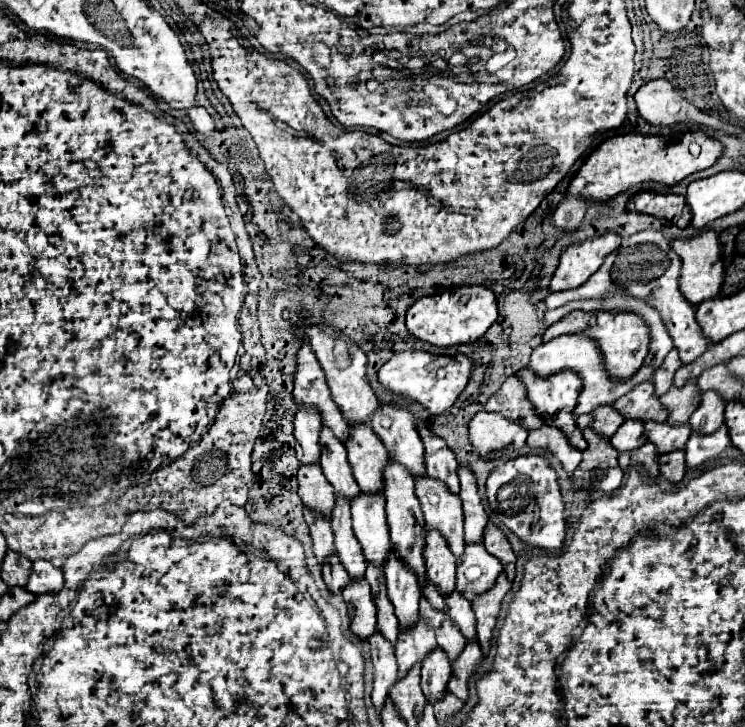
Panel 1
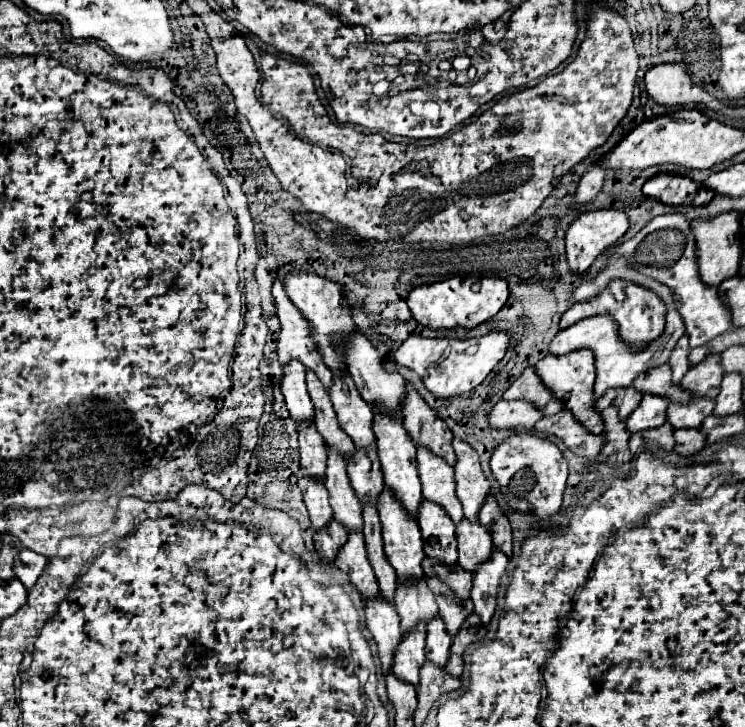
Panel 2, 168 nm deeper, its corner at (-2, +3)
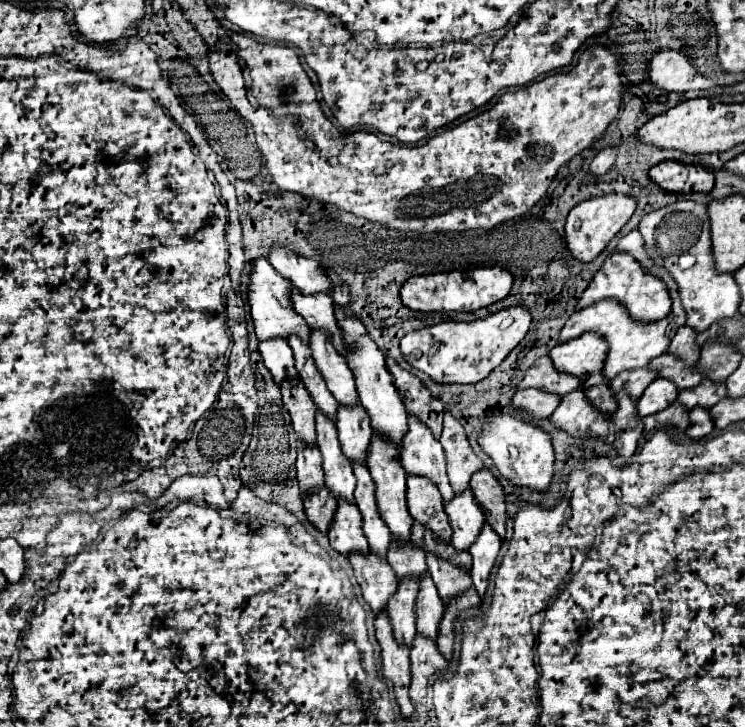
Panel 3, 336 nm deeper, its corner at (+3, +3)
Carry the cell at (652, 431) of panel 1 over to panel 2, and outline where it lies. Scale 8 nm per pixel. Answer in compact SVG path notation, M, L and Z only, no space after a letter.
M693 397L689 403L671 403L667 409L667 421L675 429L693 429L703 423L707 415L715 409L715 399Z

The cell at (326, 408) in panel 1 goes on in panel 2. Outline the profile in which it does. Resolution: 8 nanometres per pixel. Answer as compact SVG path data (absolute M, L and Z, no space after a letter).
M279 279L273 281L273 301L277 307L277 317L281 323L281 331L277 337L277 355L281 363L289 363L291 359L299 359L305 367L311 367L319 381L329 389L331 385L331 371L323 359L319 359L319 351L315 351L315 343L311 343L311 329L307 327L307 319L299 315L299 309L287 299L285 287Z

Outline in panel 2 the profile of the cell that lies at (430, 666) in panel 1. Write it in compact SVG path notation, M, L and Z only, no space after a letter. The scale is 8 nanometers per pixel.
M437 615L437 619L433 619L431 623L427 623L427 645L425 645L425 653L427 653L427 661L445 667L447 659L449 659L449 649L451 649L451 635L445 629L445 623L441 619L441 615Z

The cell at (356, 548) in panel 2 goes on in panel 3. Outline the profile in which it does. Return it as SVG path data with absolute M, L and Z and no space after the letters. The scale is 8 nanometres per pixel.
M338 503L328 537L332 549L344 557L350 557L350 553L368 555L368 543L362 535L362 515L354 503Z

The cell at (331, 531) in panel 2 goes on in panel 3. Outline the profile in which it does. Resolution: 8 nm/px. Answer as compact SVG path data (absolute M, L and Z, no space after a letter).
M326 487L322 491L318 491L318 495L310 495L310 499L304 501L306 507L306 517L308 521L322 533L328 533L332 521L334 521L334 513L338 507L338 501L326 491Z

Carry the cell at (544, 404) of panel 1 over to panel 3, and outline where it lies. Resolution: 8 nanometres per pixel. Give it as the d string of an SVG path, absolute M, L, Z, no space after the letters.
M584 333L584 335L576 337L576 339L570 339L566 343L556 345L548 353L548 357L552 359L554 367L560 373L570 373L570 375L574 375L574 377L578 377L582 381L582 391L584 391L584 395L588 397L588 401L590 401L590 405L594 409L602 411L602 399L604 399L604 393L606 393L606 411L604 413L610 417L616 411L616 399L614 399L612 391L608 389L608 383L602 377L602 365L604 365L604 359L606 359L606 351L608 351L608 345L606 345L606 341L600 335Z

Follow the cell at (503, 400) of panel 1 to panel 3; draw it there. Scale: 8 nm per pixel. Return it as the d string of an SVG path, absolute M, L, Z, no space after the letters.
M540 357L524 375L524 379L518 383L518 391L522 389L542 389L548 393L554 393L558 397L566 397L568 393L576 391L580 387L580 379L574 379L572 375L560 373L554 369L554 365L550 363L550 357Z

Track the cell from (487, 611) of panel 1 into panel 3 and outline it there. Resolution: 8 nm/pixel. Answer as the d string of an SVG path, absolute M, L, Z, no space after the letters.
M484 525L482 535L478 535L478 543L474 543L474 547L470 547L470 555L474 559L470 577L472 577L474 587L480 597L484 597L484 593L486 593L488 577L490 577L490 571L498 557L498 551L500 551L500 537L492 531L490 525Z

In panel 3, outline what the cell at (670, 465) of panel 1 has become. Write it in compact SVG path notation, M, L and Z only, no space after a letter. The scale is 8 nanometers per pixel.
M692 409L690 411L690 427L686 429L686 435L690 439L702 439L710 435L714 429L714 423L708 415L708 409Z

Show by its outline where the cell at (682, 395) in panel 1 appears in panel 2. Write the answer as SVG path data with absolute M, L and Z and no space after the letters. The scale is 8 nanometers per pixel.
M707 355L699 365L693 365L687 375L681 379L685 389L691 389L695 397L711 397L719 395L719 383L725 371L719 367L719 355Z

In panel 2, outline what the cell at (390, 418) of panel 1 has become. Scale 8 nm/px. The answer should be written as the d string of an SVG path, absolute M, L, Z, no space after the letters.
M361 331L355 333L355 339L347 341L347 369L357 385L357 391L371 407L373 403L377 403L383 411L393 413L395 417L401 417L401 399L405 397L405 379L399 373L385 371L377 349L371 345L371 341Z

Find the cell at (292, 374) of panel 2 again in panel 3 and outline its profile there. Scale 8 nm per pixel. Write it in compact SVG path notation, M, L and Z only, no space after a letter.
M284 339L262 341L258 345L258 351L262 353L264 365L272 373L276 385L282 385L286 381L290 383L298 381L298 373L294 371L294 357L292 357L290 345Z

